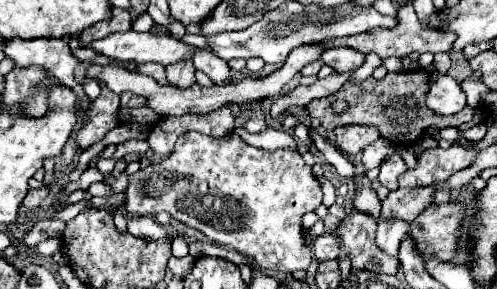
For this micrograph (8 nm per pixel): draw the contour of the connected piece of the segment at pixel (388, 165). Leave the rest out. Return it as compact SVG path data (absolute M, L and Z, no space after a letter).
M398 154L386 156L386 160L380 164L380 184L386 186L388 190L396 190L398 188L398 176L406 172L406 164Z

